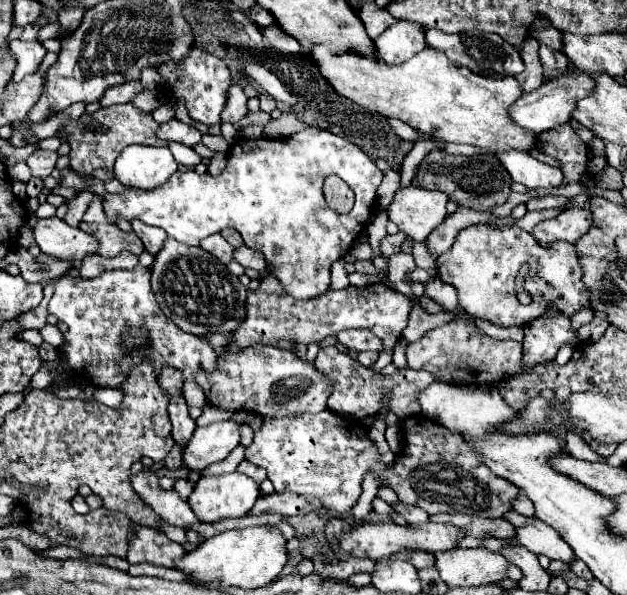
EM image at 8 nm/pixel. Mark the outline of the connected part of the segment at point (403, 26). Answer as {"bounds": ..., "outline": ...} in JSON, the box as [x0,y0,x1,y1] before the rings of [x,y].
{"bounds":[374,21,426,63],"outline":[[[396,21],[374,41],[374,45],[384,61],[402,63],[426,47],[424,27],[412,21]]]}

